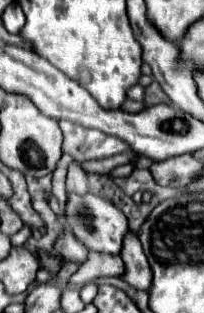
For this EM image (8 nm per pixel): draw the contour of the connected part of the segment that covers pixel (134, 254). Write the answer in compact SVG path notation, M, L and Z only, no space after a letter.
M127 231L125 239L123 239L123 251L121 251L121 259L125 261L125 275L123 279L133 285L135 289L143 289L147 291L151 287L151 279L153 279L153 271L149 267L149 261L141 249L139 243L139 235L133 231Z

